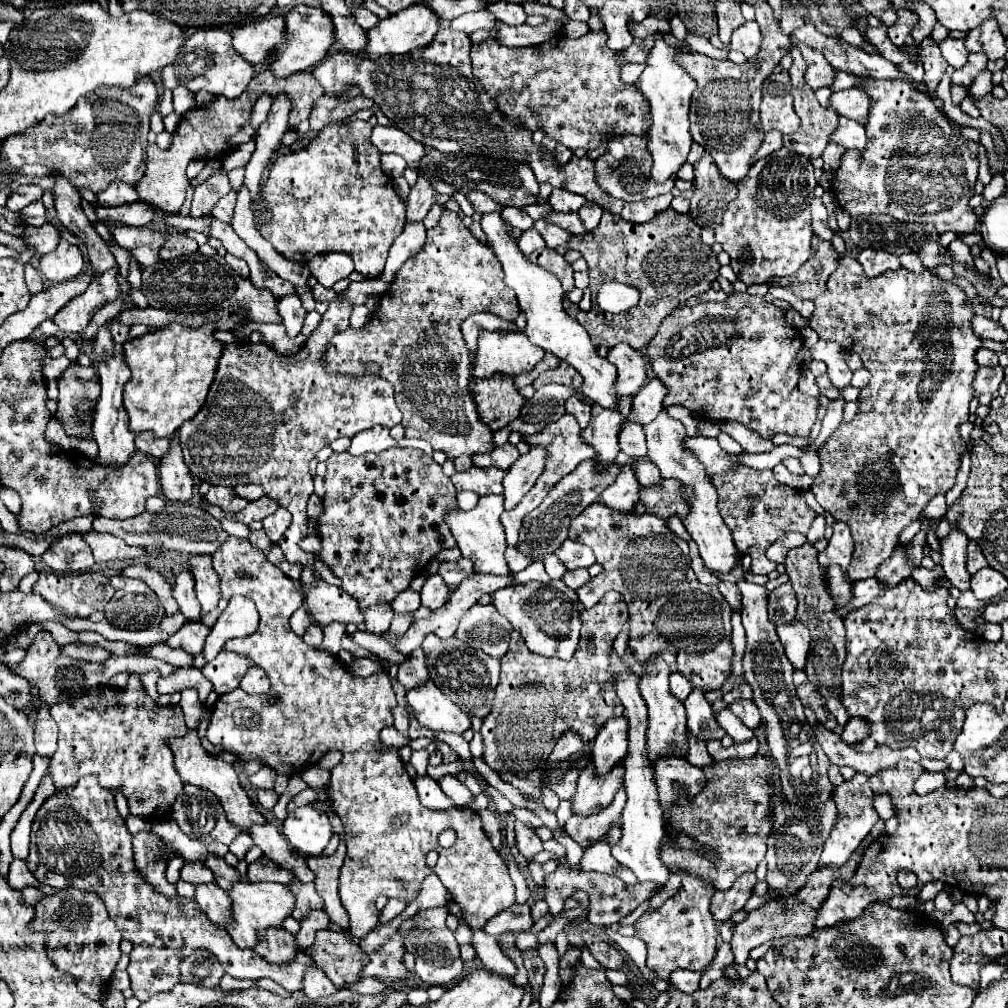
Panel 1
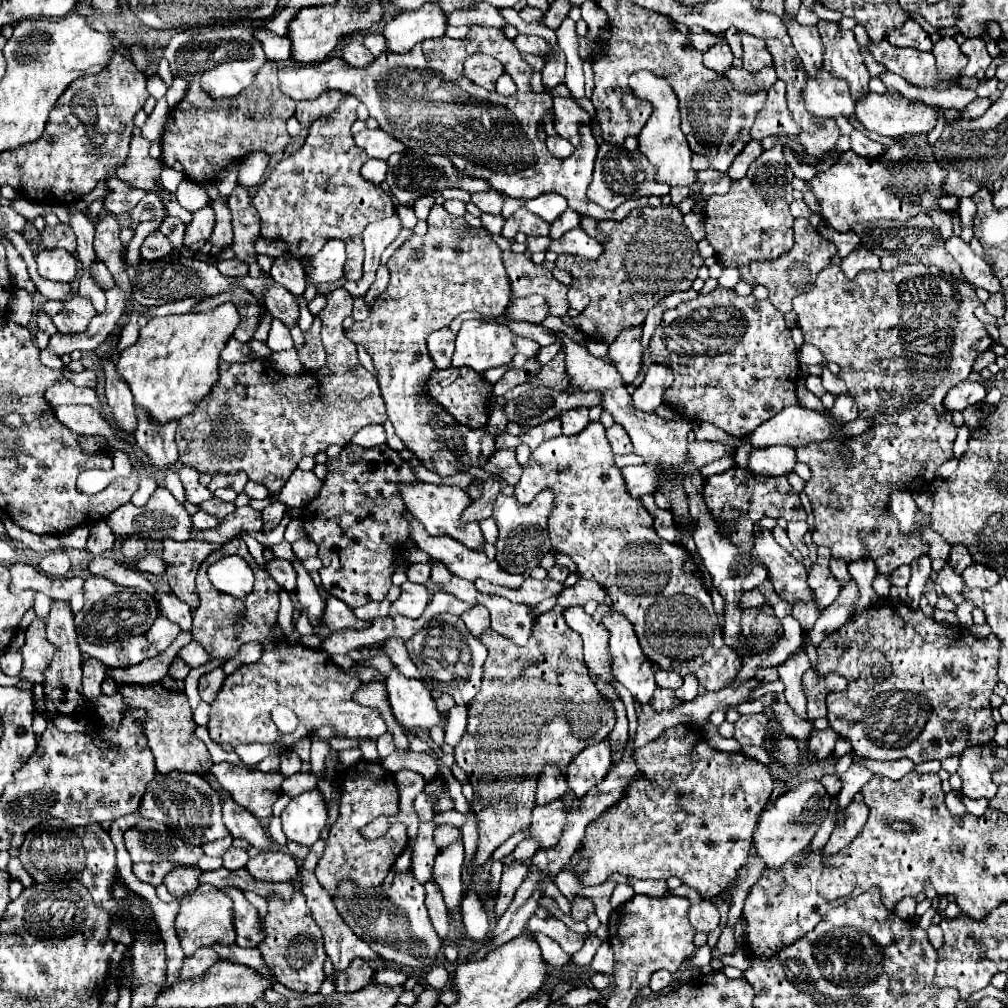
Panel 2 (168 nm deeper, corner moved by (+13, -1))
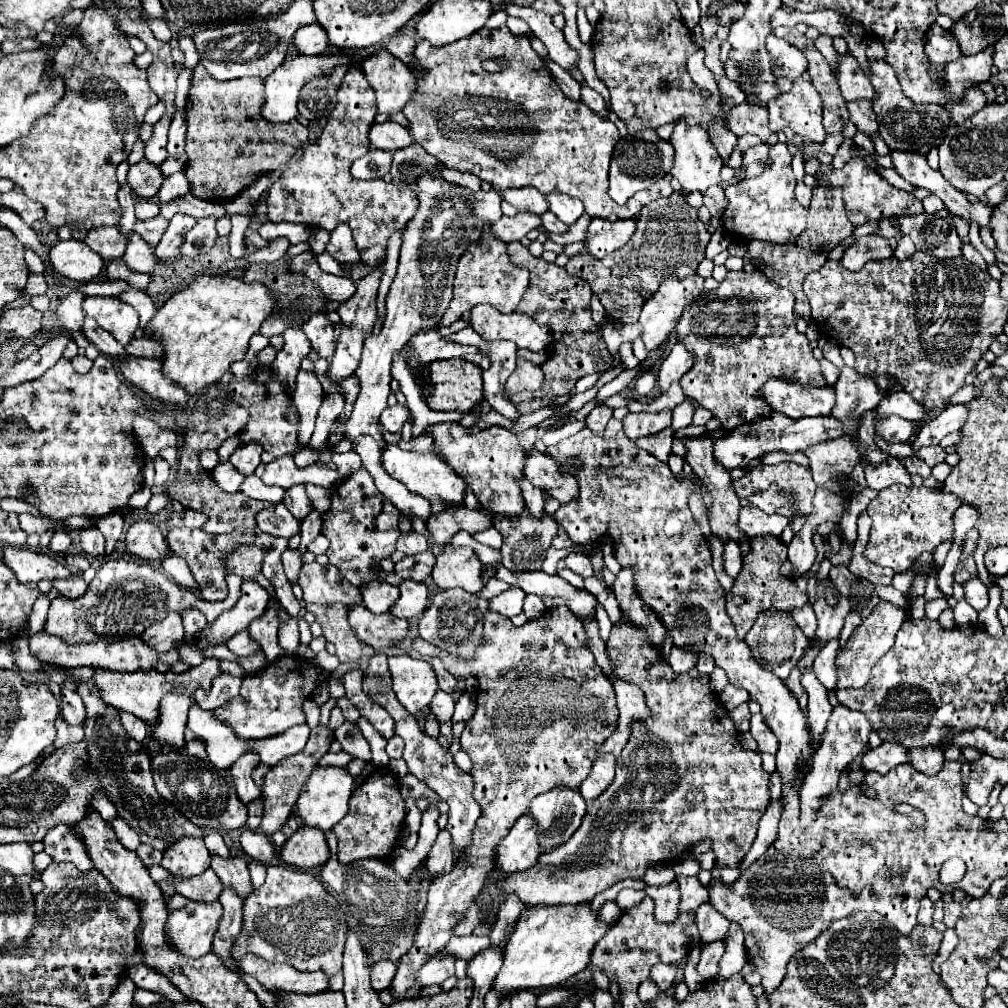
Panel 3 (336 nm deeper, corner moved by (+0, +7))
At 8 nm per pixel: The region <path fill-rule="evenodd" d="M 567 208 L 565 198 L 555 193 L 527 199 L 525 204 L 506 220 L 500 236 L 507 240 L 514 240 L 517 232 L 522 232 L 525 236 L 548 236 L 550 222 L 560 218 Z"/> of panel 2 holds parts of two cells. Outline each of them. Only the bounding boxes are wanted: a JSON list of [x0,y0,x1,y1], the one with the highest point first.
[[524,193,568,222],[500,205,550,240]]

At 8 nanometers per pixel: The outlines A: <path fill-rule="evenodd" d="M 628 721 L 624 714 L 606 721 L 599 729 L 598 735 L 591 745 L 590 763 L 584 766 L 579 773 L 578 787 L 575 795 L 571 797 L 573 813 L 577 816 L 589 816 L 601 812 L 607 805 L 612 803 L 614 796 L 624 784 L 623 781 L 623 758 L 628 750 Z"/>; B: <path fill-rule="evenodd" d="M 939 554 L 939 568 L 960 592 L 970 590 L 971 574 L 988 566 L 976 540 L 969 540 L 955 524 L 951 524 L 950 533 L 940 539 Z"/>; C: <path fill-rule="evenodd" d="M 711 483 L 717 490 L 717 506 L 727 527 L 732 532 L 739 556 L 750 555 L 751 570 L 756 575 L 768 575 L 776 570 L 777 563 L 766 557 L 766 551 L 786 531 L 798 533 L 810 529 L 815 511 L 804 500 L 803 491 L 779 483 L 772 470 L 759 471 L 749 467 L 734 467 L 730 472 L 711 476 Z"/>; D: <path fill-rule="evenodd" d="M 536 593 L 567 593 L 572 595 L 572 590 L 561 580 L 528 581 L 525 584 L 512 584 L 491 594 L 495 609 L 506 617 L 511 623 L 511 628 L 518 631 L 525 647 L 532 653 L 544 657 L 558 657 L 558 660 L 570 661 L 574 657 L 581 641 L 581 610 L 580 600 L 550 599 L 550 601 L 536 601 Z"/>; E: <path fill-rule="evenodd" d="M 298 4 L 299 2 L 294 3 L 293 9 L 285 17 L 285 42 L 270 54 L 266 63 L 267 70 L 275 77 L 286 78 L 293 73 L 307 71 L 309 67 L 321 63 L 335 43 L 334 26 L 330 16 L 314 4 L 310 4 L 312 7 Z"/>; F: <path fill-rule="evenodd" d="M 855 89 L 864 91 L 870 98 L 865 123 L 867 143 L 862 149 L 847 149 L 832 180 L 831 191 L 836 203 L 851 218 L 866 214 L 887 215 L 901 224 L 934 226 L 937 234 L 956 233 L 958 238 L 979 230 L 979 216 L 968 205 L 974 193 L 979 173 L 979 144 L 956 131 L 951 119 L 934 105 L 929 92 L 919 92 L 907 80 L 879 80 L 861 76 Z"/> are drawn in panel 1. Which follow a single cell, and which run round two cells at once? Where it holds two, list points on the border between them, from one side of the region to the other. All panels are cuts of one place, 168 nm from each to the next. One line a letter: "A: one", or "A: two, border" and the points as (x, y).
A: two, border (622, 762), (619, 761), (602, 776), (594, 772), (594, 765), (590, 763)
B: two, border (969, 540), (966, 547), (965, 565), (971, 573)
C: one
D: one
E: one
F: one

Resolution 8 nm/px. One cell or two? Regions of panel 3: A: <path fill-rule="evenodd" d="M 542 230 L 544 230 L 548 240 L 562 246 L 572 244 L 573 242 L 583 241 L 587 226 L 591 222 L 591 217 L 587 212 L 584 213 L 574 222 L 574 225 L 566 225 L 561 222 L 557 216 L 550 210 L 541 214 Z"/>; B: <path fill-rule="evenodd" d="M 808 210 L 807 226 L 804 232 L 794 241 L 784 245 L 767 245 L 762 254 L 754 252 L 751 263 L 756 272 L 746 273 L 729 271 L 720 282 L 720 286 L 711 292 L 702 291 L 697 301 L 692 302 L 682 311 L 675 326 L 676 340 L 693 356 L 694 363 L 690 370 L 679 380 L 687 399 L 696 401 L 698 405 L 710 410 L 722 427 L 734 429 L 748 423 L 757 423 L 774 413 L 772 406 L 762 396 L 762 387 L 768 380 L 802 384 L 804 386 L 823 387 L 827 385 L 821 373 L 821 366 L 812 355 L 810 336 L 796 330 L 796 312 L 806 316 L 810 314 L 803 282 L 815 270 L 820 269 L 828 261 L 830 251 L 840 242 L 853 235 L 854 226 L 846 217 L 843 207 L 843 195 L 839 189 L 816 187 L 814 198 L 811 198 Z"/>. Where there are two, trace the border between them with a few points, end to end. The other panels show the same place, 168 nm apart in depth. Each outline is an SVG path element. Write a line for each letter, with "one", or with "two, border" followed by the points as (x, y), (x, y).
A: two, border (569, 225), (563, 233), (544, 231)
B: two, border (757, 271), (761, 271), (769, 279), (785, 287), (794, 297)

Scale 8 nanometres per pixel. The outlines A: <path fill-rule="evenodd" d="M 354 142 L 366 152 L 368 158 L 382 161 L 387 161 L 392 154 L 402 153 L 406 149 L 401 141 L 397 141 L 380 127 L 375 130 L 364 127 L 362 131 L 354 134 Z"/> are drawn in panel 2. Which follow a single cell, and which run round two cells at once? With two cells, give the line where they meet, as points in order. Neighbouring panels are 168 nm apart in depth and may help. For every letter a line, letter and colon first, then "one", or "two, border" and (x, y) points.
A: one

